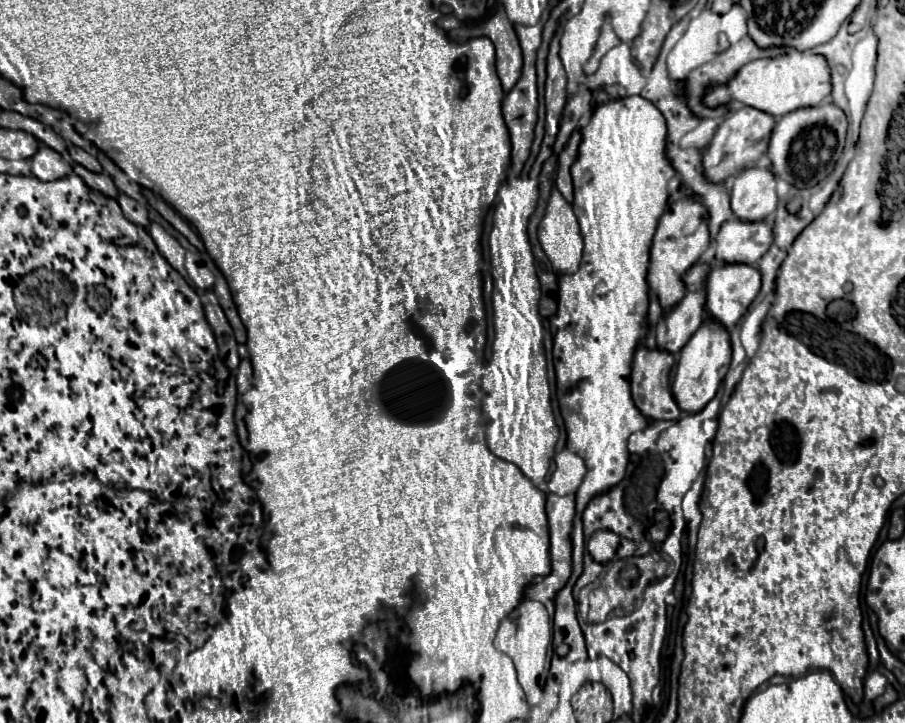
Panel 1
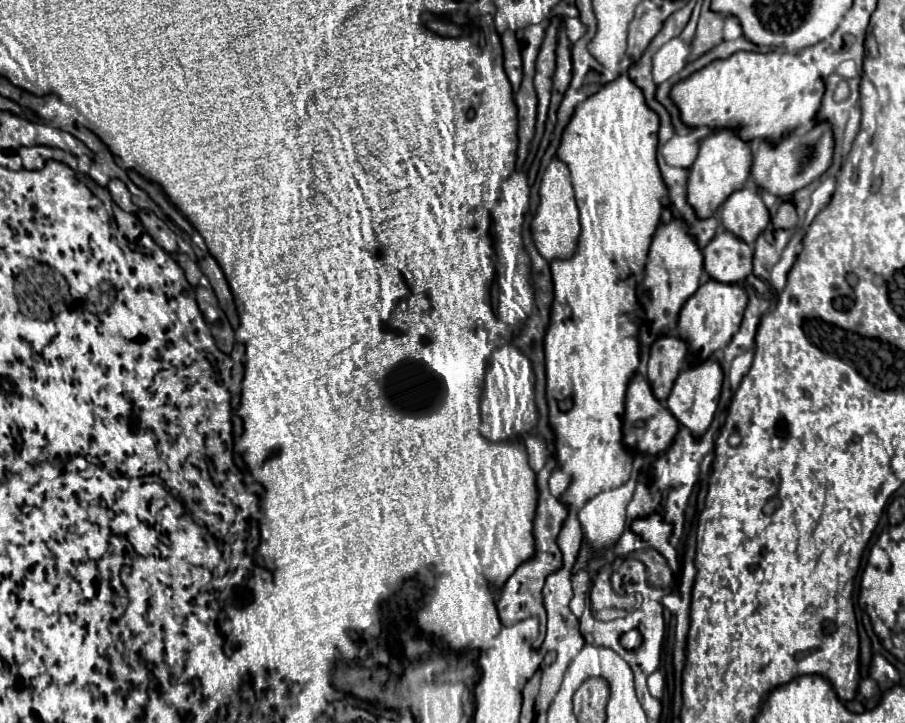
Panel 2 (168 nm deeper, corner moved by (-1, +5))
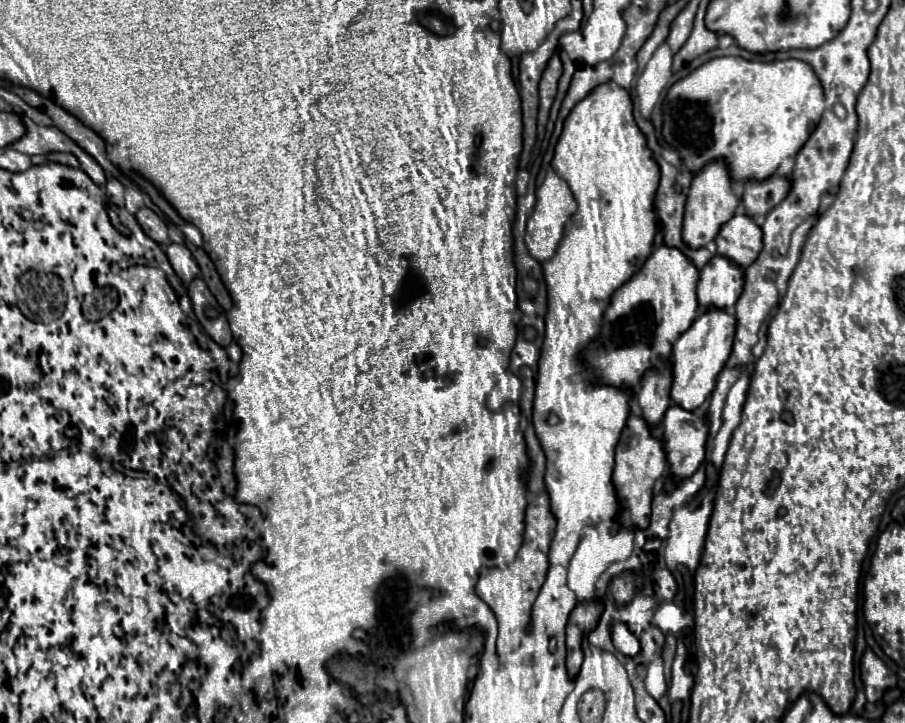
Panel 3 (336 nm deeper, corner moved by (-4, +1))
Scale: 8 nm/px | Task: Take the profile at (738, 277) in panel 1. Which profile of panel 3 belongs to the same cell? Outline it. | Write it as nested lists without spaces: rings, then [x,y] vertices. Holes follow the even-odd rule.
[[[712,309],[704,315],[700,315],[692,327],[680,335],[680,339],[674,343],[672,349],[672,389],[670,389],[670,399],[674,405],[686,409],[686,411],[696,411],[714,391],[718,373],[728,361],[732,341],[734,341],[734,331],[736,331],[736,319],[730,317],[724,311]]]

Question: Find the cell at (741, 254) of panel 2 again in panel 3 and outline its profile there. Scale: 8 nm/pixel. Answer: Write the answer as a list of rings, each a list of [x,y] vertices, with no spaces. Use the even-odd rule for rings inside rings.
[[[714,255],[700,271],[698,303],[700,313],[706,309],[730,309],[738,301],[744,285],[744,273],[726,257]]]

